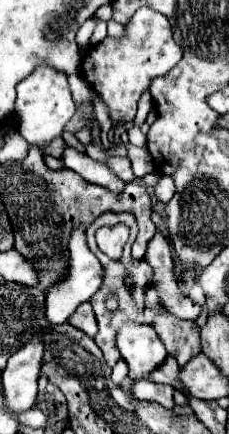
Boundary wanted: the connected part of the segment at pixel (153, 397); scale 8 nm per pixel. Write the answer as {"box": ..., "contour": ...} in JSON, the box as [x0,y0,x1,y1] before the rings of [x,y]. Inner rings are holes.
{"box":[133,381,175,409],"contour":[[[139,381],[139,383],[135,383],[133,393],[141,401],[155,401],[155,403],[163,405],[165,409],[175,407],[171,385],[161,385],[161,383],[153,383],[153,381]]]}

